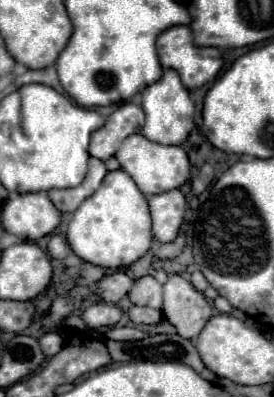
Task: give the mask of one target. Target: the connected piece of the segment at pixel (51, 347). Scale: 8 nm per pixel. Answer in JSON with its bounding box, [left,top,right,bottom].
[39,331,63,357]

